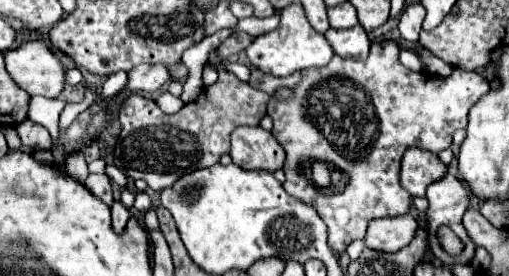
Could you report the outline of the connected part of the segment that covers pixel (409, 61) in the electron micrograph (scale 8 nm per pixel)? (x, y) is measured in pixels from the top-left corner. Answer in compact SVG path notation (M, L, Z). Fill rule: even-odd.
M402 49L402 51L400 51L400 61L402 61L404 67L408 67L408 69L412 69L412 71L426 71L426 65L424 65L424 63L420 61L420 57L414 55L412 51Z

